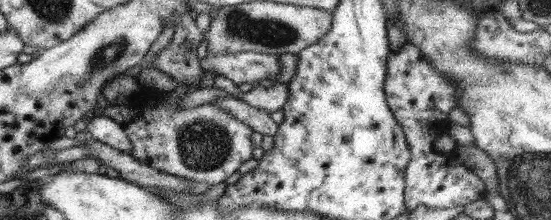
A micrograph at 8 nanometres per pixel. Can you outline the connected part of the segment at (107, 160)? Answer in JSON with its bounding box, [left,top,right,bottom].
[80,138,192,192]

